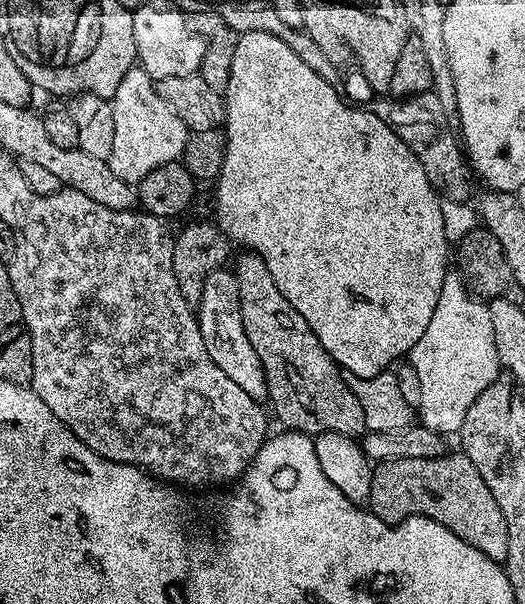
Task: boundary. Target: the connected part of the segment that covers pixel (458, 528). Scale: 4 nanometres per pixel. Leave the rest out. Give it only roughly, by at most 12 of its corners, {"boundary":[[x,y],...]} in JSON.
{"boundary":[[464,452],[372,467],[368,509],[504,563],[507,520]]}

